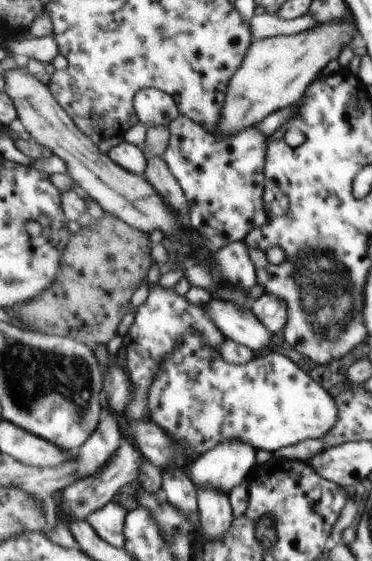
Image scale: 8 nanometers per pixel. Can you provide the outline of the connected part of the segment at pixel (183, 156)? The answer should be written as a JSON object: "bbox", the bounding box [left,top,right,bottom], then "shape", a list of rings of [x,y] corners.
{"bbox":[162,116,266,253],"shape":[[[178,116],[167,125],[170,139],[162,161],[186,196],[186,224],[203,239],[202,246],[210,253],[226,244],[243,241],[254,228],[266,224],[262,204],[264,176],[262,164],[266,154],[266,138],[258,128],[248,126],[236,136],[212,136],[202,125]]]}

